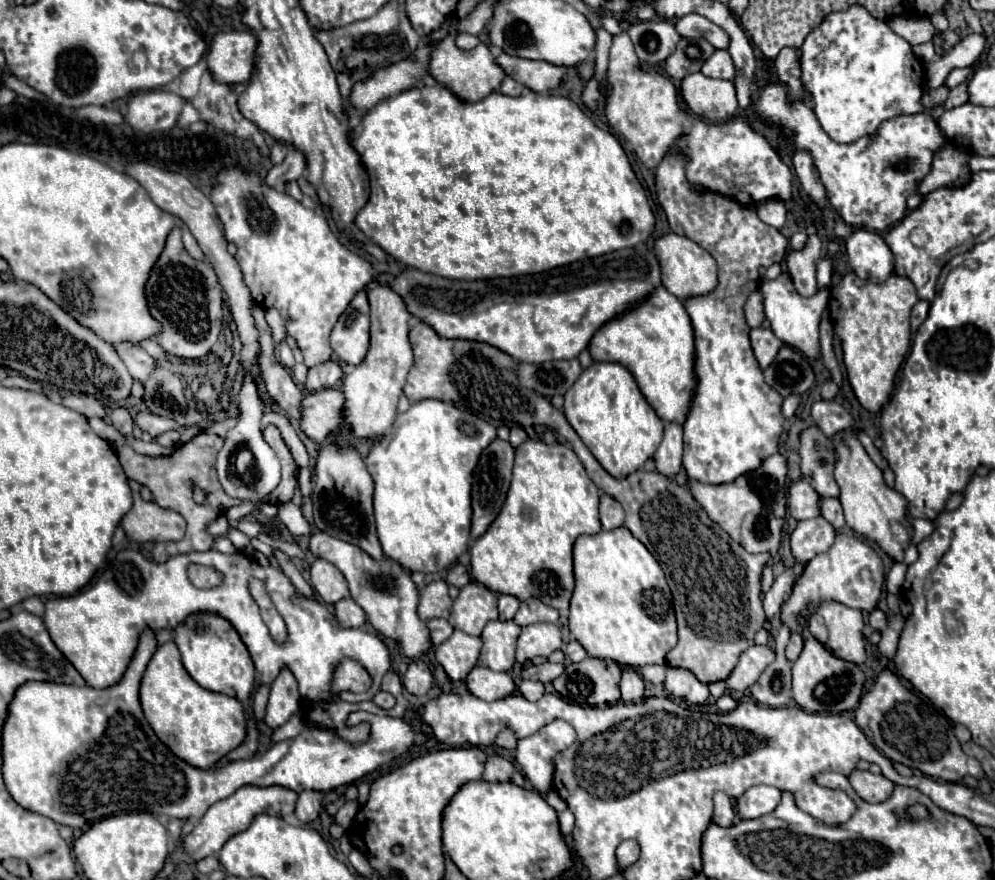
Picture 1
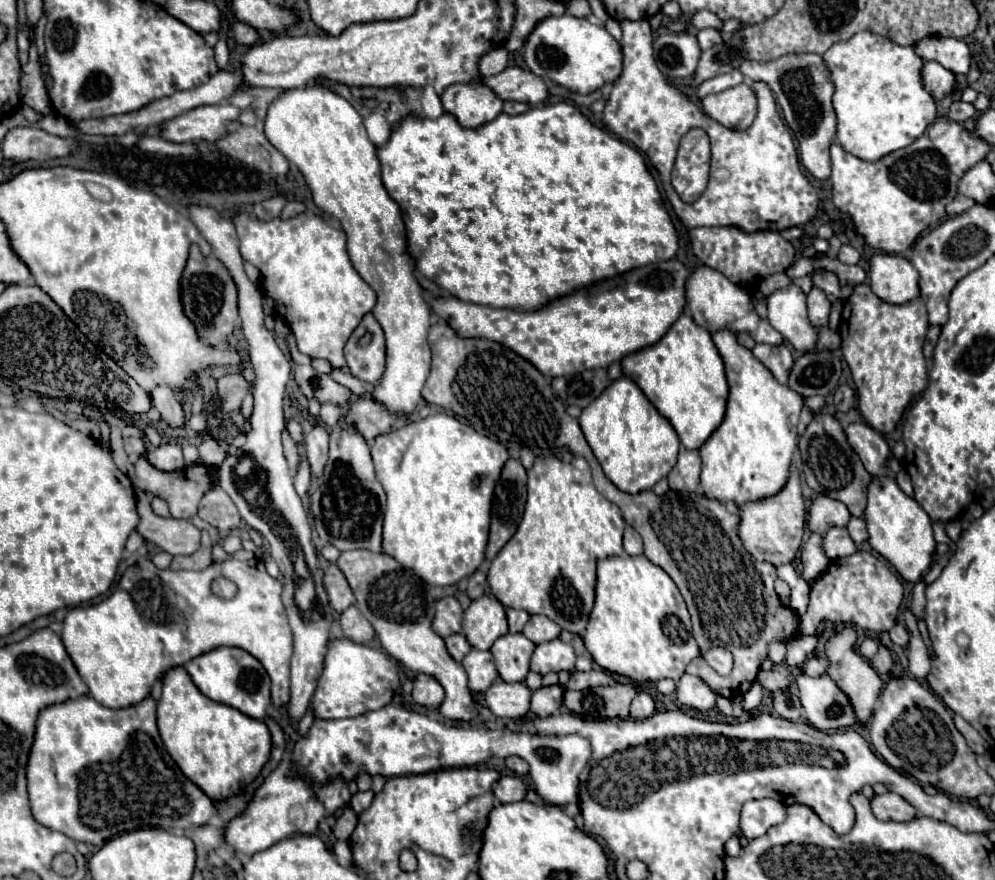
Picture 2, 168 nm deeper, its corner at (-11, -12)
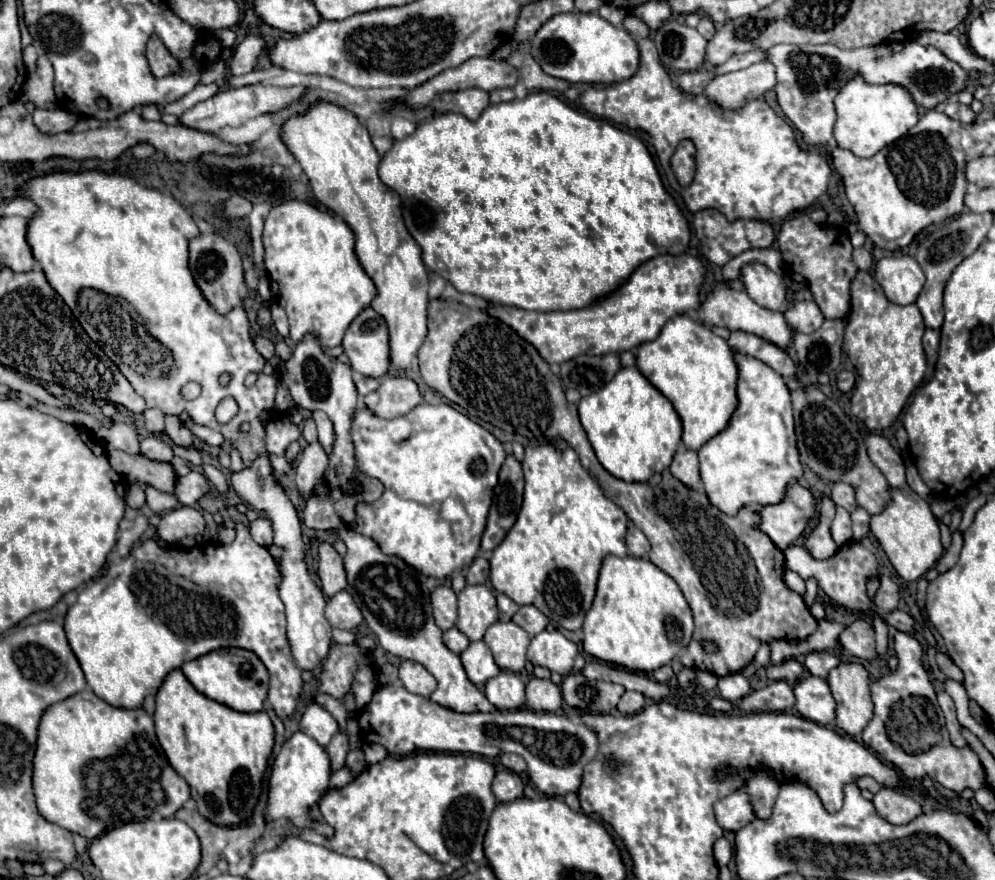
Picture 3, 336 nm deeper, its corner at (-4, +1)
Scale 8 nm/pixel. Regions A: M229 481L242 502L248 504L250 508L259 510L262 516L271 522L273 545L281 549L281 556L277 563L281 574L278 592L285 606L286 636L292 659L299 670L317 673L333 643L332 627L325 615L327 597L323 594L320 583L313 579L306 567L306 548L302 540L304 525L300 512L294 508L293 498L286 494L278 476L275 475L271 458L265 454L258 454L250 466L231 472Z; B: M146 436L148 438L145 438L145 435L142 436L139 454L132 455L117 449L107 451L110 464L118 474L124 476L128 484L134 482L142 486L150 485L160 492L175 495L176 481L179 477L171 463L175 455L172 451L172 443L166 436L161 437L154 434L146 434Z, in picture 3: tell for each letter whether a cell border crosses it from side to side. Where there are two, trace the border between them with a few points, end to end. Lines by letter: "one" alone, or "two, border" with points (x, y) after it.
A: one
B: two, border (140, 453), (149, 459), (170, 463)

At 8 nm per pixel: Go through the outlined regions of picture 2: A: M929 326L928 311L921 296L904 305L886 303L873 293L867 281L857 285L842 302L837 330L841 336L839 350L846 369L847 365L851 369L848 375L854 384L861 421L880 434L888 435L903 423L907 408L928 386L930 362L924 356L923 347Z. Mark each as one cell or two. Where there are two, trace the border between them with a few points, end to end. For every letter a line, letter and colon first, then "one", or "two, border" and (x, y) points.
A: one

